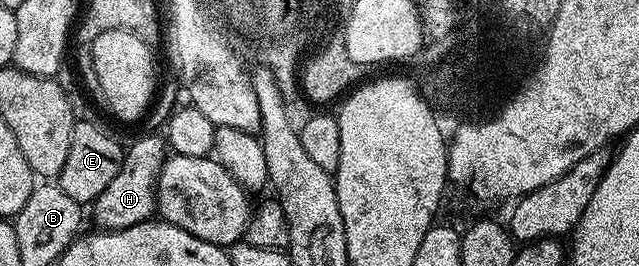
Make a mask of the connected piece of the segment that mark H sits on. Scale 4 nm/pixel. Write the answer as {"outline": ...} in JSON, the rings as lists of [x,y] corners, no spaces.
{"outline":[[[162,135],[143,136],[130,149],[126,149],[123,164],[117,178],[101,190],[101,194],[89,205],[89,216],[95,219],[94,227],[104,232],[125,230],[129,226],[144,224],[156,215],[155,181],[159,179],[159,168],[165,159],[165,140]]]}

